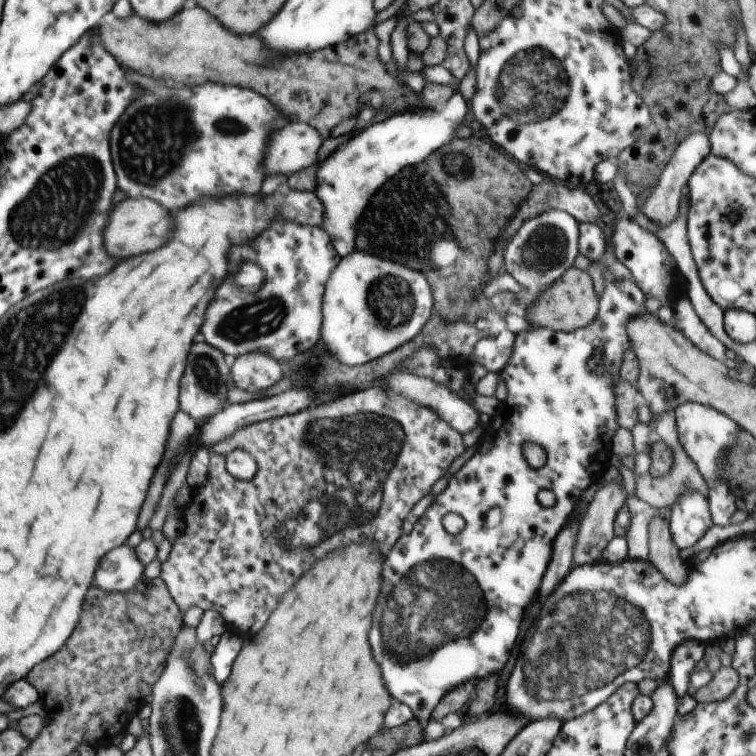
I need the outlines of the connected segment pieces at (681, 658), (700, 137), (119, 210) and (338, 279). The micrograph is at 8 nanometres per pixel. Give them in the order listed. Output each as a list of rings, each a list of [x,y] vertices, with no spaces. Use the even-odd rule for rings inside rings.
[[[687,640],[674,649],[668,680],[678,696],[687,693],[691,674],[702,665],[706,658],[704,647],[705,645],[697,640]]]
[[[692,133],[688,135],[673,152],[671,159],[667,162],[665,169],[659,174],[657,183],[645,198],[641,211],[644,216],[651,220],[656,226],[666,228],[670,226],[679,214],[679,204],[682,196],[682,189],[687,184],[694,169],[711,153],[709,135],[704,133]]]
[[[126,198],[120,202],[120,206],[116,204],[114,210],[110,212],[110,220],[104,228],[104,240],[106,240],[104,244],[106,252],[110,252],[112,258],[122,260],[160,248],[170,232],[172,232],[172,218],[158,202],[148,198],[134,198],[134,200]]]
[[[352,251],[327,280],[321,309],[321,340],[342,364],[363,365],[412,340],[431,318],[434,299],[421,272],[398,261]]]

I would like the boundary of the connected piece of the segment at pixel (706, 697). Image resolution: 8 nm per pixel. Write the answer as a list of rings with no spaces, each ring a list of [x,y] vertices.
[[[732,665],[722,666],[712,675],[711,681],[705,687],[696,691],[695,699],[698,703],[724,700],[732,694],[738,683],[738,671]]]

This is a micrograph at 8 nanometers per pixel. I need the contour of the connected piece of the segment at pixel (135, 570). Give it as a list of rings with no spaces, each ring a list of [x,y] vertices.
[[[120,546],[108,552],[94,574],[94,584],[106,592],[125,593],[135,590],[136,582],[144,578],[145,566],[135,549]]]

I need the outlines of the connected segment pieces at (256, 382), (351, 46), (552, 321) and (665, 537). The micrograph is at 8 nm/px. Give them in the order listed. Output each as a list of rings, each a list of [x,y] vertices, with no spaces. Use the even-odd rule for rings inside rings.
[[[264,353],[237,356],[230,370],[235,385],[250,394],[266,390],[283,378],[280,362]]]
[[[184,8],[178,16],[170,18],[168,22],[153,23],[132,14],[120,19],[110,11],[103,16],[103,20],[94,28],[104,43],[106,50],[114,56],[122,68],[132,69],[147,77],[164,80],[176,80],[186,86],[204,84],[204,82],[222,82],[230,86],[252,88],[258,94],[270,98],[270,102],[284,110],[286,117],[292,121],[306,123],[313,126],[323,140],[330,137],[330,131],[350,118],[357,117],[363,109],[358,103],[360,96],[368,94],[370,90],[376,92],[375,109],[377,112],[384,108],[395,114],[422,113],[432,109],[421,109],[420,93],[411,88],[405,88],[398,75],[391,69],[391,65],[379,57],[379,40],[372,32],[367,32],[346,40],[344,44],[336,44],[334,48],[324,48],[320,52],[310,52],[302,56],[270,56],[266,48],[262,48],[262,38],[258,36],[234,36],[226,30],[214,16],[210,16],[202,8]]]
[[[572,266],[556,282],[540,291],[522,315],[532,327],[546,327],[556,332],[571,333],[588,326],[596,318],[598,307],[599,296],[590,275]]]
[[[659,516],[649,522],[649,560],[666,580],[673,585],[683,585],[689,568],[680,559],[680,549],[672,540],[669,523]]]

